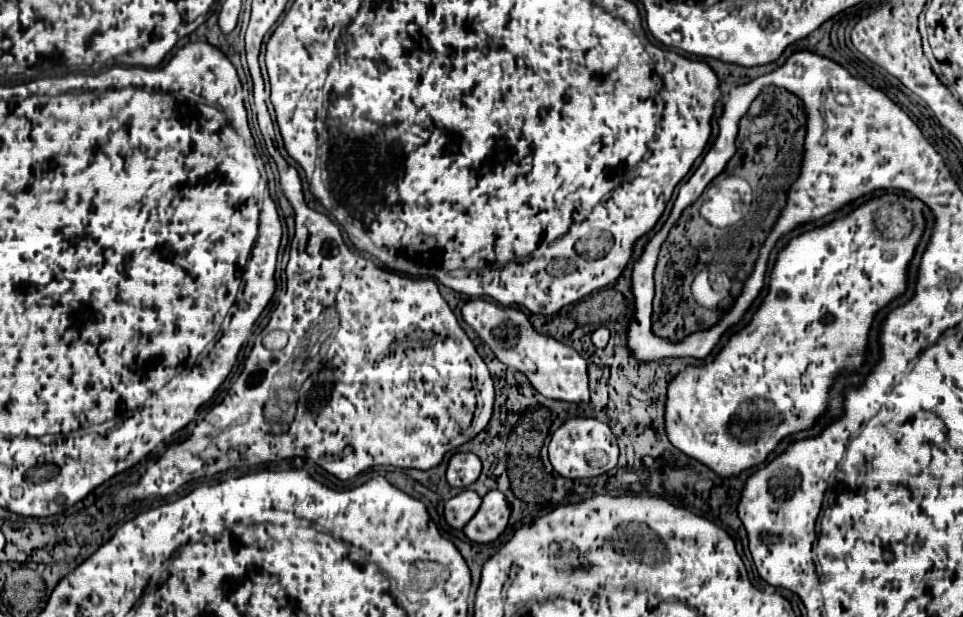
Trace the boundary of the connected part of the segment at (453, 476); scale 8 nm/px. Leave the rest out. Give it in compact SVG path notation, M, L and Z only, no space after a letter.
M458 451L450 457L448 461L448 469L446 469L446 479L450 483L450 487L468 487L470 483L474 483L478 479L482 471L482 463L478 459L478 455L474 453L464 453L464 451Z

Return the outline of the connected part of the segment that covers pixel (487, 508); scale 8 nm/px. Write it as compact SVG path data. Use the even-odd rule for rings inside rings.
M490 491L478 509L478 513L466 523L464 533L468 539L476 543L492 543L496 541L510 519L510 505L500 491Z

